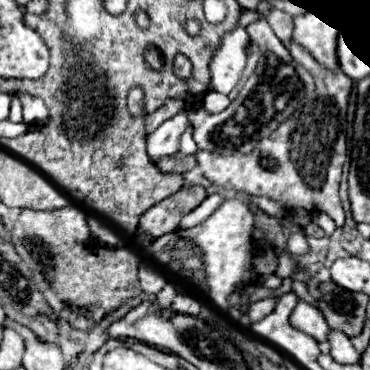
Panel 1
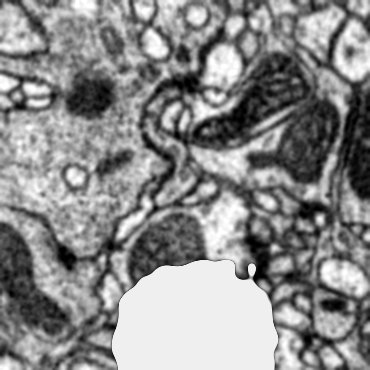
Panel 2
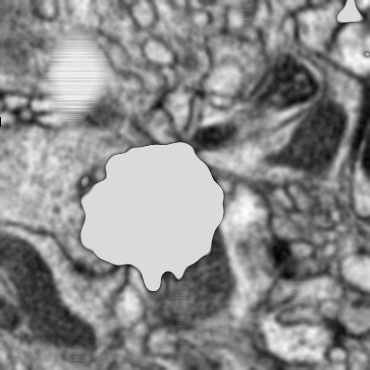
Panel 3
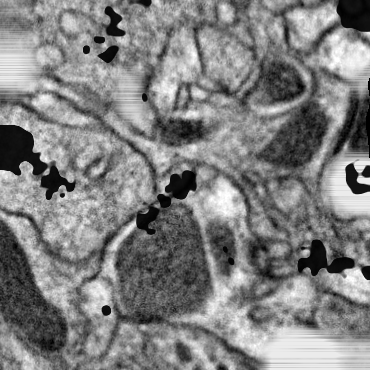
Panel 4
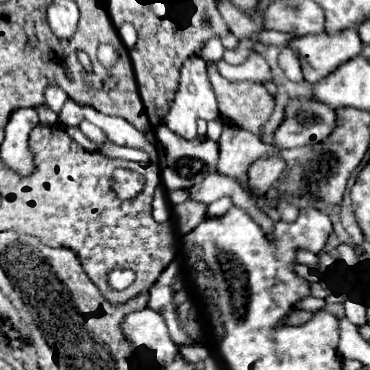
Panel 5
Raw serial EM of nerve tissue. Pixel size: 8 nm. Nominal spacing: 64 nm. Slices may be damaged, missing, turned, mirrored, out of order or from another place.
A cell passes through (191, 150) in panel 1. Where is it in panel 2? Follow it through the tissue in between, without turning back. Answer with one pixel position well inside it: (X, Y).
(182, 127)

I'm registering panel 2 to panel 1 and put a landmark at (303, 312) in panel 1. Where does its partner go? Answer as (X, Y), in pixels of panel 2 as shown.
(290, 305)

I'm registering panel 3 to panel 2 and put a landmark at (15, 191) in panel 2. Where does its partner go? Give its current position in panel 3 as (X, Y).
(30, 208)

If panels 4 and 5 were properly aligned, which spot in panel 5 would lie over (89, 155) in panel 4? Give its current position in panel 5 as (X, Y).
(133, 186)

